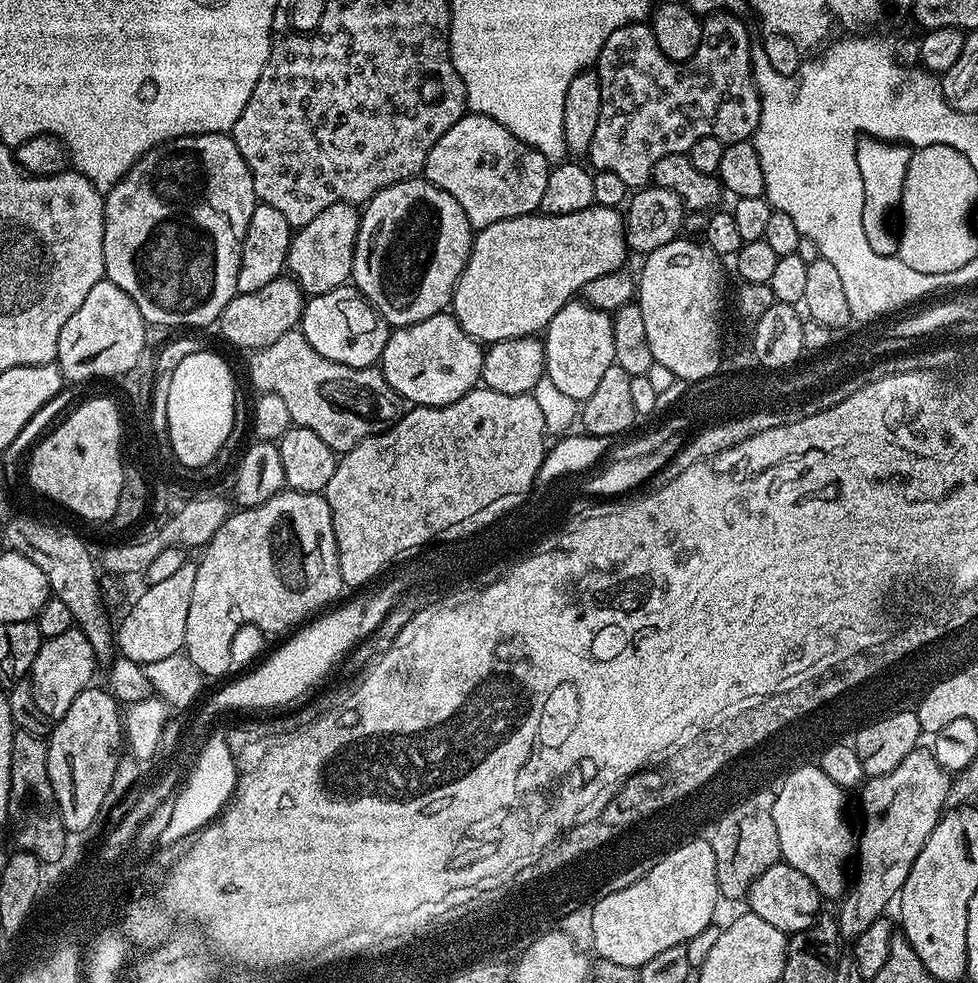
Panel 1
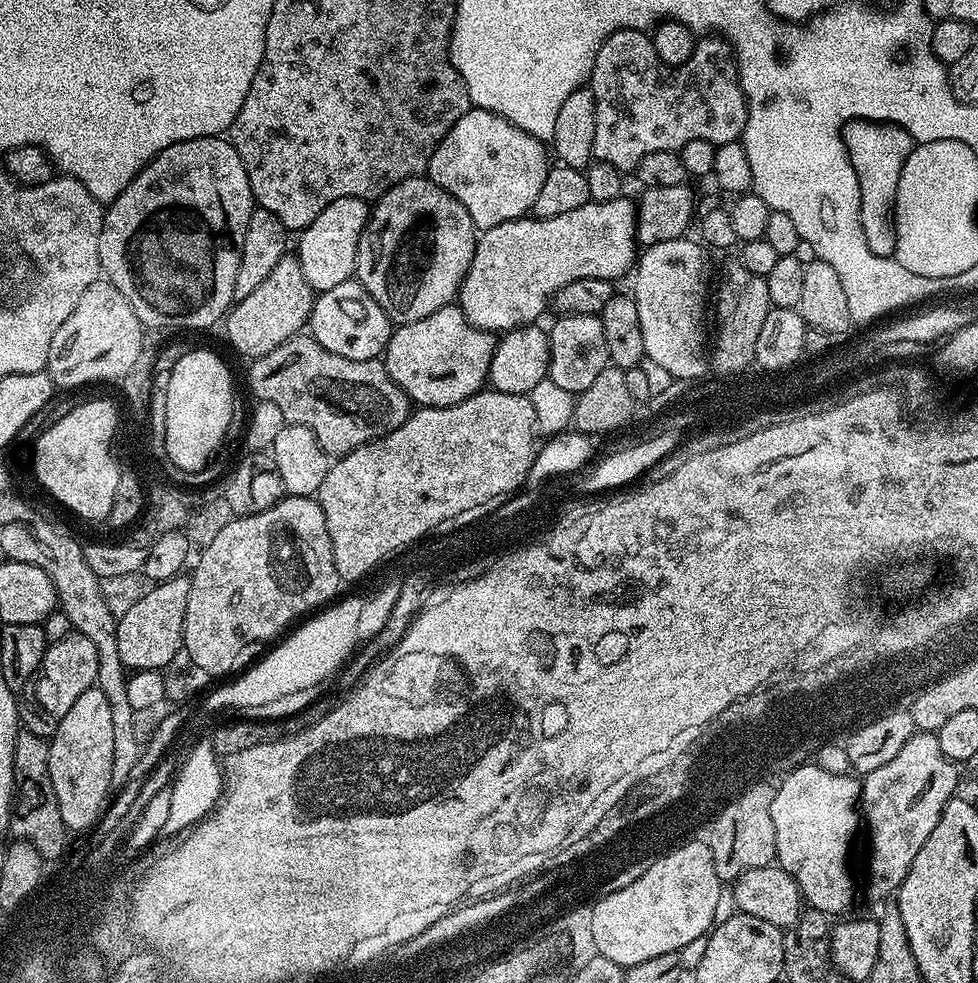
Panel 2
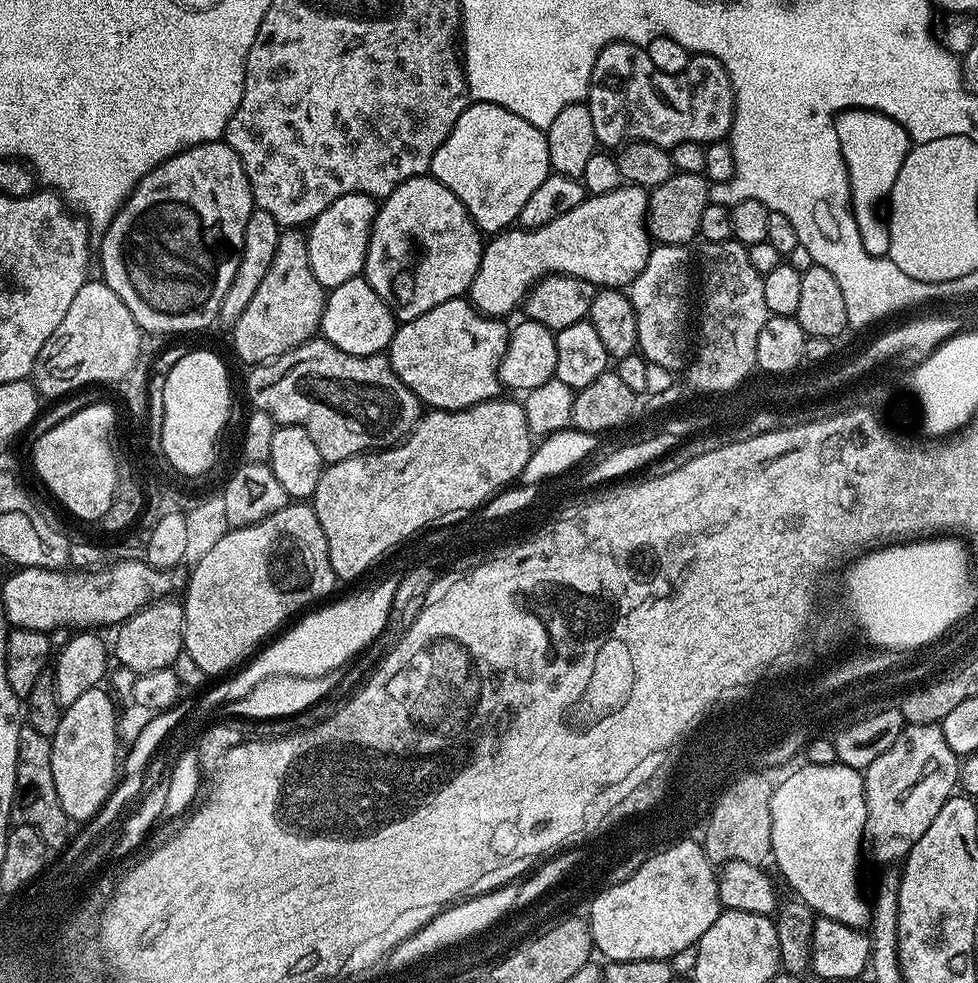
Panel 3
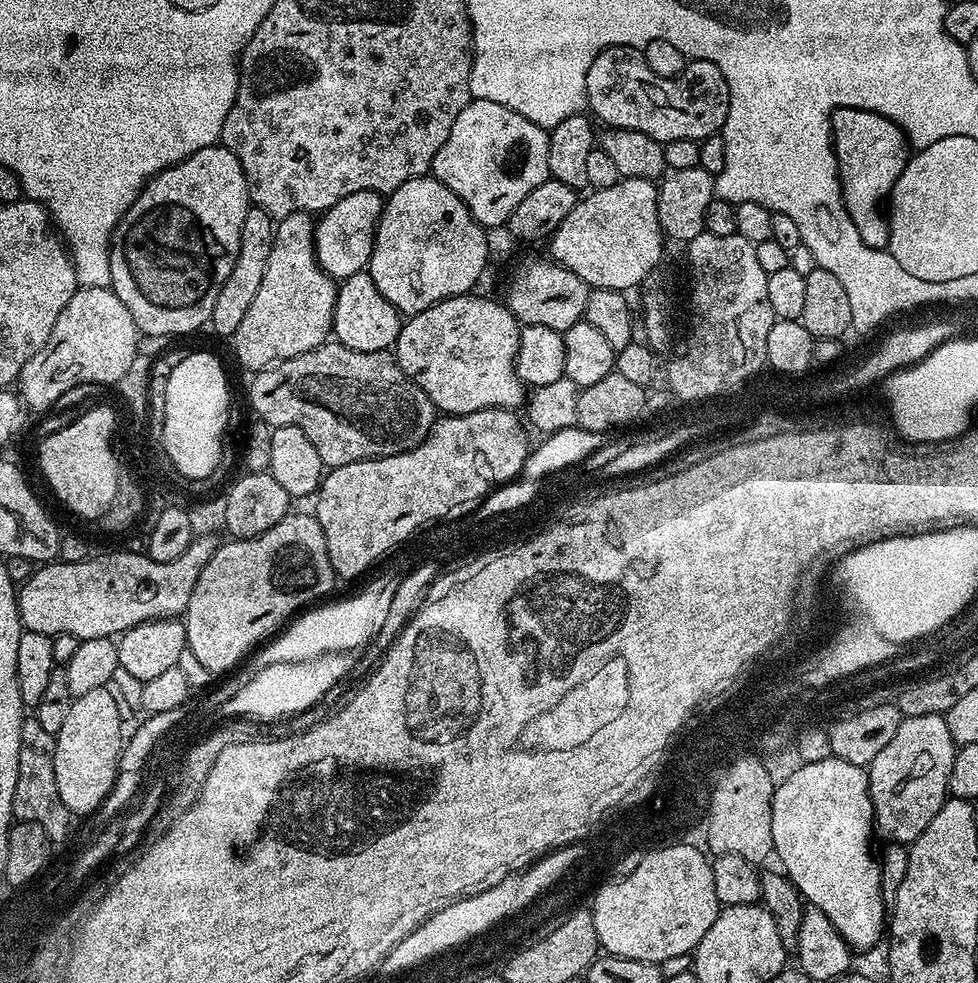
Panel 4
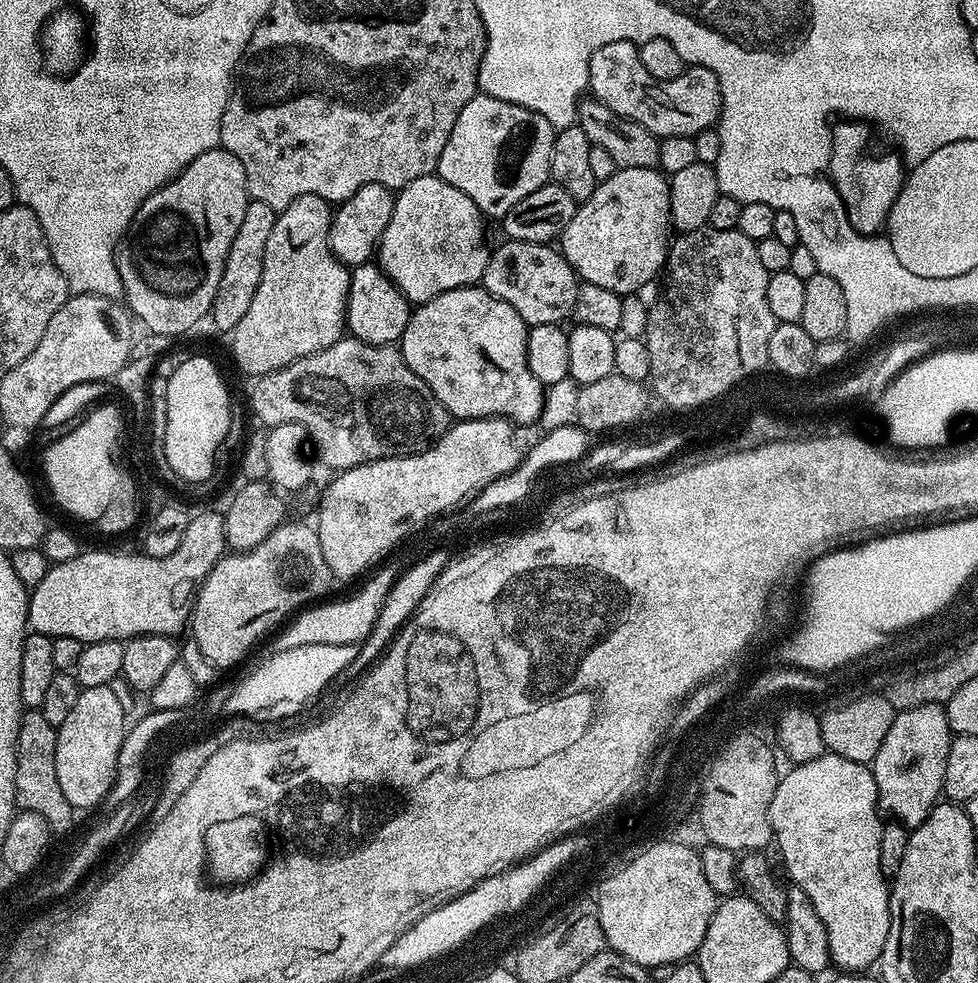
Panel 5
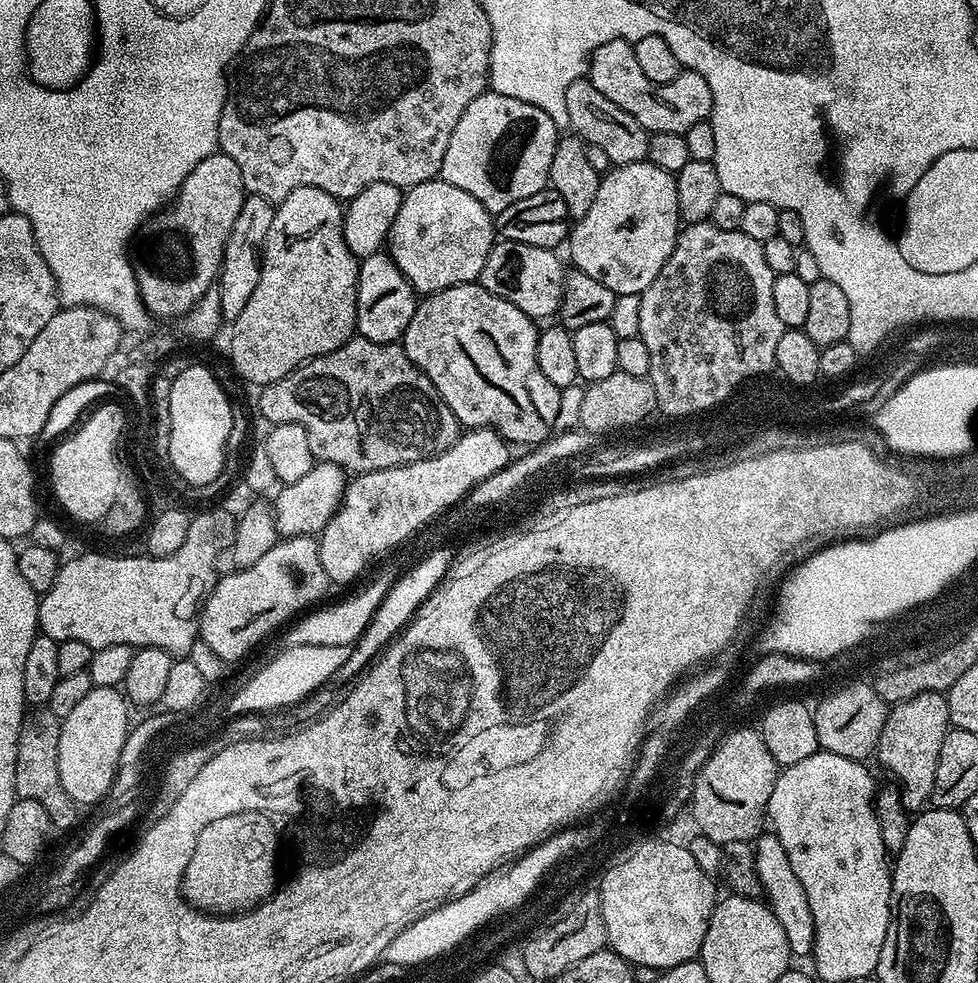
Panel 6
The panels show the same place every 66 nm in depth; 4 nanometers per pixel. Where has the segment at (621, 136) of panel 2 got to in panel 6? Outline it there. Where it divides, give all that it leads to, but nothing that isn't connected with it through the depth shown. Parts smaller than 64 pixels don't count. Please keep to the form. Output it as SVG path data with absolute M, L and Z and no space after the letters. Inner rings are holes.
M617 38L614 42L602 42L598 50L592 52L588 61L587 79L598 86L598 91L606 94L614 106L622 106L626 114L634 117L648 133L682 132L690 130L694 122L708 120L712 114L712 95L710 82L702 78L702 74L691 70L682 70L674 82L659 84L650 82L646 74L638 66L638 58L634 58L633 41Z

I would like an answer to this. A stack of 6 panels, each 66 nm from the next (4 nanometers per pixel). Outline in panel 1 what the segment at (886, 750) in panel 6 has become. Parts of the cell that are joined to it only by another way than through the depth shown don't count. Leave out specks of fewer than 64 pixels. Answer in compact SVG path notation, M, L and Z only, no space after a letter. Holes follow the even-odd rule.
M917 750L906 754L894 770L881 776L865 779L862 784L864 793L860 800L864 803L864 829L858 832L858 859L854 864L854 879L847 889L846 895L839 901L838 923L840 935L844 938L855 938L868 929L874 921L881 919L888 908L888 903L895 901L900 895L902 886L910 874L910 866L914 858L922 850L926 838L940 821L948 802L948 786L950 776L928 750Z

